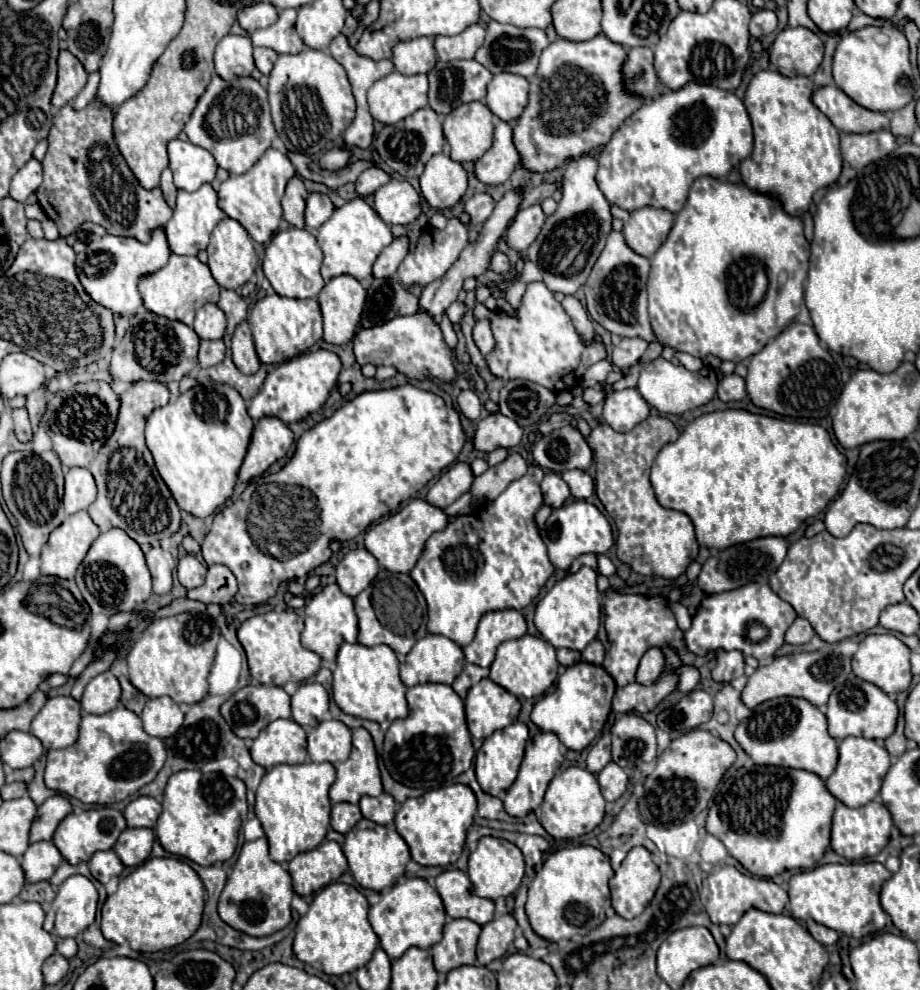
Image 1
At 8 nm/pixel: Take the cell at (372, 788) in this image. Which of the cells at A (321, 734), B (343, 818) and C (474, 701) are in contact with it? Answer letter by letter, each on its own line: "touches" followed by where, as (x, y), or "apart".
A: touches (351, 748)
B: touches (346, 801)
C: apart

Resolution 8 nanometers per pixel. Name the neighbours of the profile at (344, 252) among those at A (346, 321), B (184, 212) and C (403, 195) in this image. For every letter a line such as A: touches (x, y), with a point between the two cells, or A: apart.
A: touches (348, 274)
B: apart
C: touches (379, 215)

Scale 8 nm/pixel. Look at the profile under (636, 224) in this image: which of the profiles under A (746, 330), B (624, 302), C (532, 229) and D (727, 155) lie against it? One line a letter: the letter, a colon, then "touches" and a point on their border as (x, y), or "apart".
A: touches (665, 238)
B: touches (631, 247)
C: apart
D: touches (654, 207)

